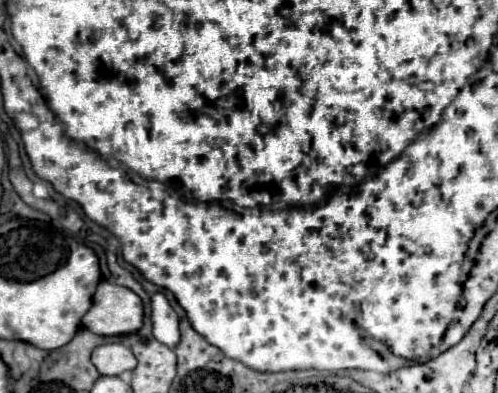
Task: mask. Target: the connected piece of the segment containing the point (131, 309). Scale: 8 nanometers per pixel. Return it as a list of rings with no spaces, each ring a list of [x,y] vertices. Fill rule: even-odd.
[[[102,280],[96,288],[90,310],[82,318],[82,326],[100,336],[124,336],[142,328],[144,306],[140,296],[130,288]]]

